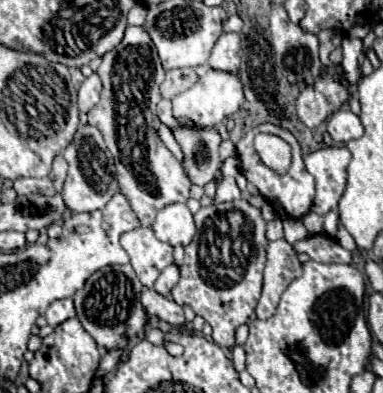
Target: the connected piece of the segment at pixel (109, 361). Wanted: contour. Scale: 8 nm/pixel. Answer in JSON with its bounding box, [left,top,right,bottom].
[95,350,121,376]

